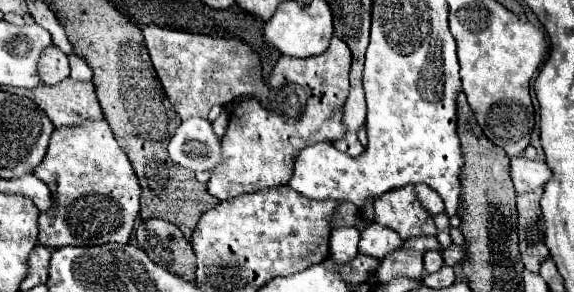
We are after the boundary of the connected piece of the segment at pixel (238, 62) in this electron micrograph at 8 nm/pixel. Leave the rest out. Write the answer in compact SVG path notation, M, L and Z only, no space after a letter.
M147 26L143 36L161 86L181 118L207 118L211 106L224 106L243 95L265 98L269 94L259 54L241 40L213 38L161 26Z

